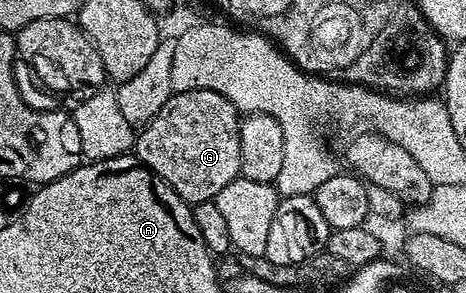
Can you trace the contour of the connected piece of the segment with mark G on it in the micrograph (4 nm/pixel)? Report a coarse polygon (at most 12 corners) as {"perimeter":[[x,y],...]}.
{"perimeter":[[174,93],[135,156],[189,206],[241,172],[237,108]]}

